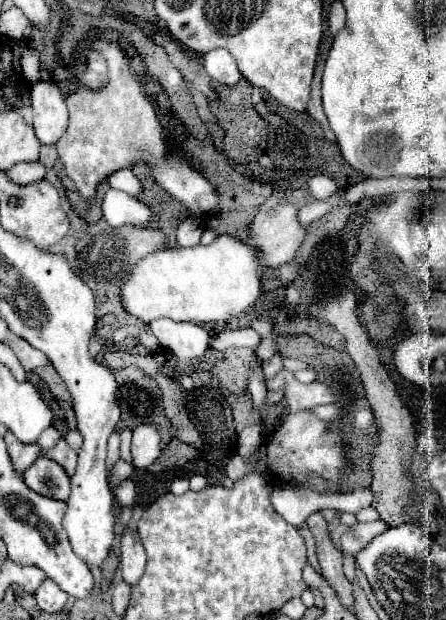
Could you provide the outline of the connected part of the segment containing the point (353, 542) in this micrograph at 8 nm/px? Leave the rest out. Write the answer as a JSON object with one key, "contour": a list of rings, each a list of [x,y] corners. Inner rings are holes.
{"contour":[[[379,518],[375,522],[357,522],[355,526],[347,528],[347,532],[341,536],[341,550],[343,552],[347,550],[355,556],[367,542],[371,542],[375,536],[379,536],[387,528],[391,528],[391,526],[383,518]]]}

